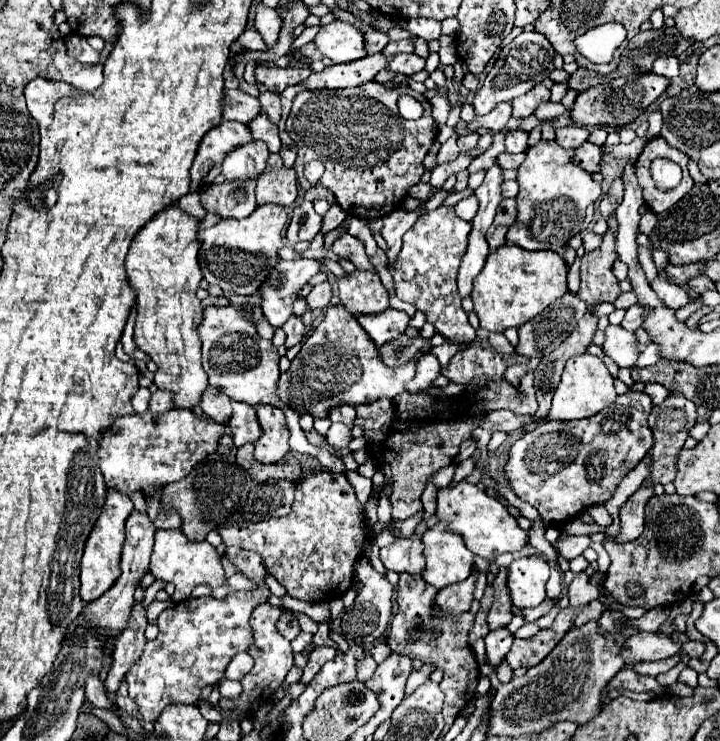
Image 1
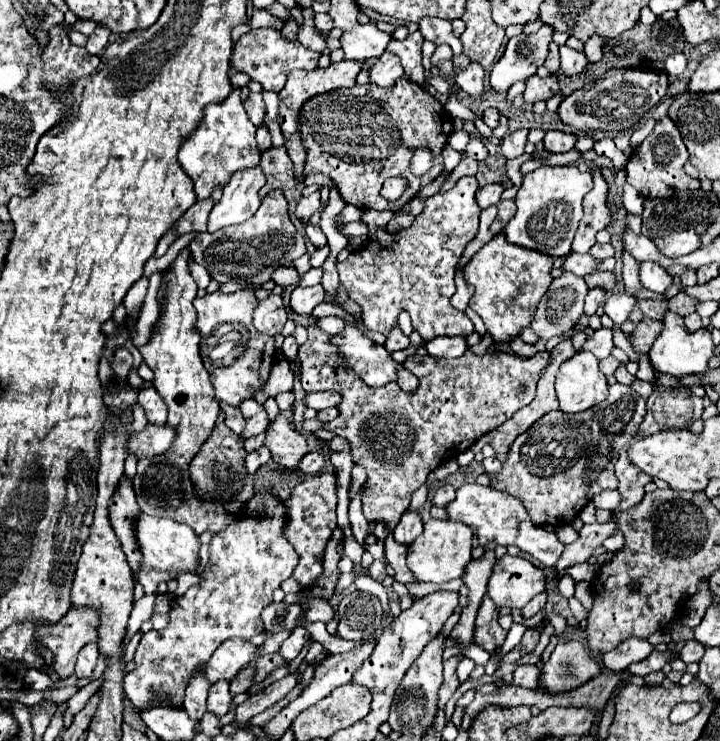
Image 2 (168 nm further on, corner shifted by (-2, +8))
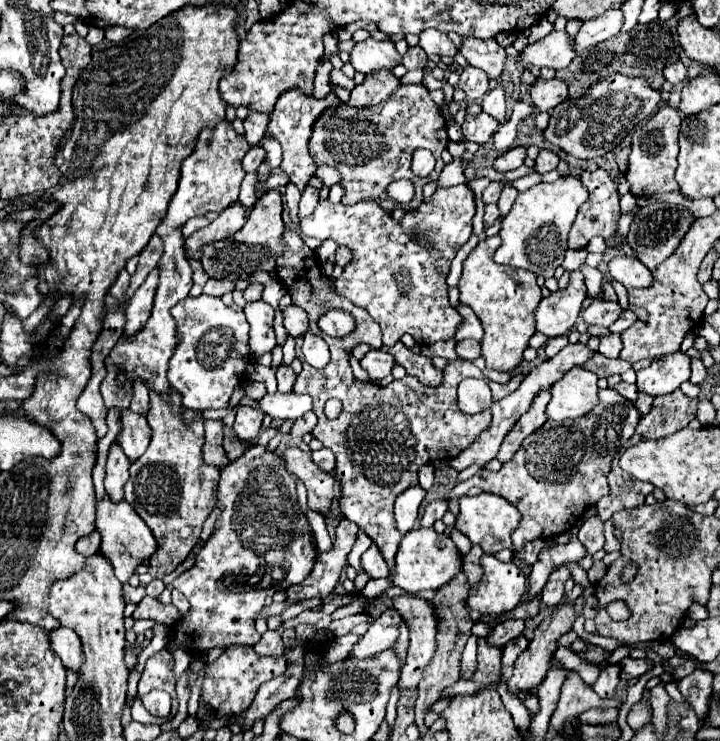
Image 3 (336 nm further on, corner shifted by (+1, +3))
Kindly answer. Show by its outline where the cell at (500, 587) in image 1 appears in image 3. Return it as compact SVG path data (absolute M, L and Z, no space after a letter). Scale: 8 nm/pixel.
M478 638L478 670L470 682L456 682L446 688L446 694L476 694L484 686L496 686L502 678L502 648L490 646L486 638Z

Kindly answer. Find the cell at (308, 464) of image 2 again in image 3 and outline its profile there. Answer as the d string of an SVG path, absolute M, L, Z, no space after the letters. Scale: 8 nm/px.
M328 448L312 452L312 460L314 460L316 466L320 466L326 472L332 472L332 468L334 468L334 454Z

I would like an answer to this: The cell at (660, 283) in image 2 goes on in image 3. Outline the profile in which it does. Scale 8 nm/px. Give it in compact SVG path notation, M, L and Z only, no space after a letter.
M616 256L610 264L610 276L624 284L626 288L646 288L652 286L652 272L638 262L636 258L628 256Z

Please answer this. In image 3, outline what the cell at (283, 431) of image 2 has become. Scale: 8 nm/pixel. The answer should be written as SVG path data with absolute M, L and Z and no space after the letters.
M286 448L284 450L284 464L286 470L300 480L306 490L308 490L308 506L312 510L318 510L322 514L328 512L328 506L332 502L332 486L334 486L334 476L320 470L312 458L310 452L304 452L300 448Z

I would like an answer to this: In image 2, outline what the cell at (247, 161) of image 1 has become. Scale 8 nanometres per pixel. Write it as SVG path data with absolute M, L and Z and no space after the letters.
M261 167L245 173L233 173L229 185L223 189L221 201L215 203L213 211L209 213L207 231L215 233L223 227L247 221L259 209L261 199L257 193L263 185L265 177Z

